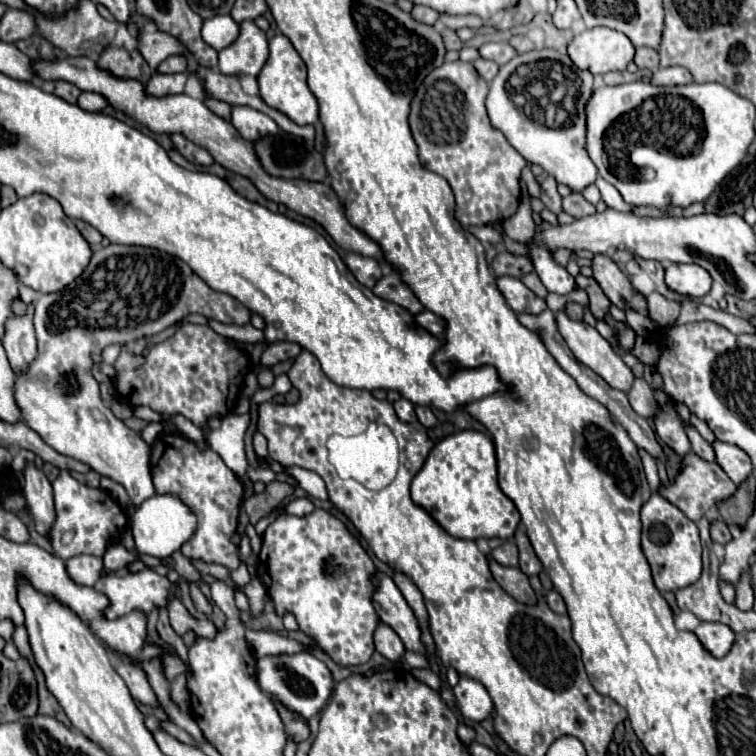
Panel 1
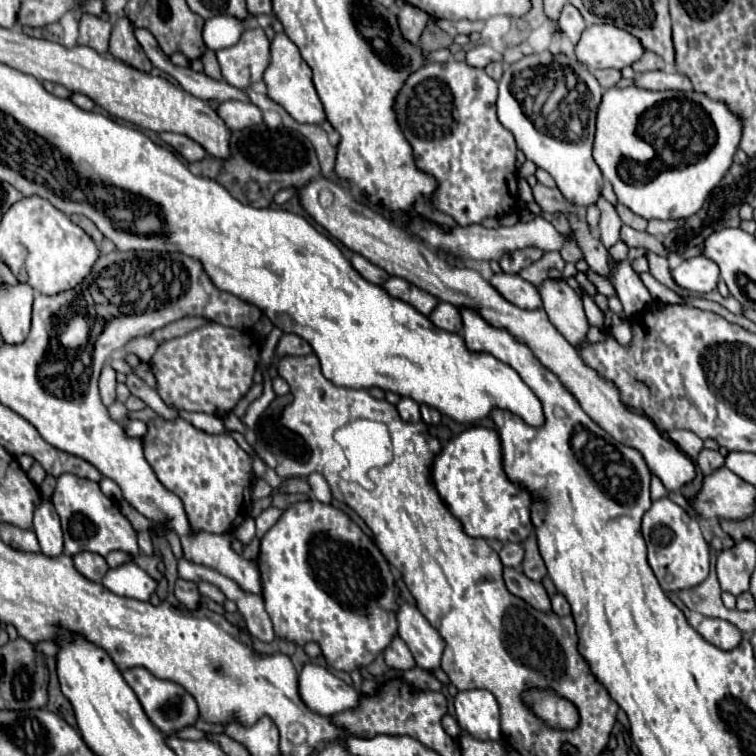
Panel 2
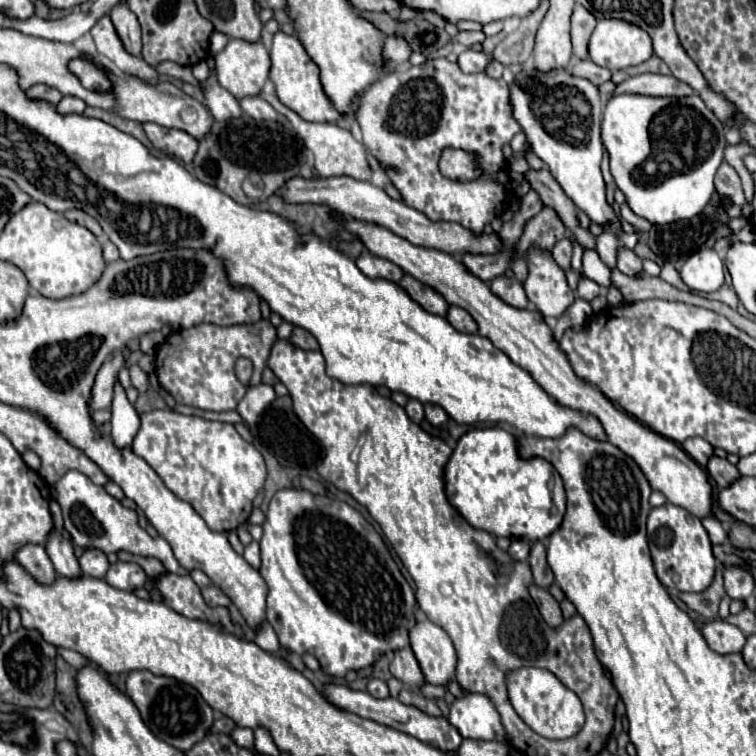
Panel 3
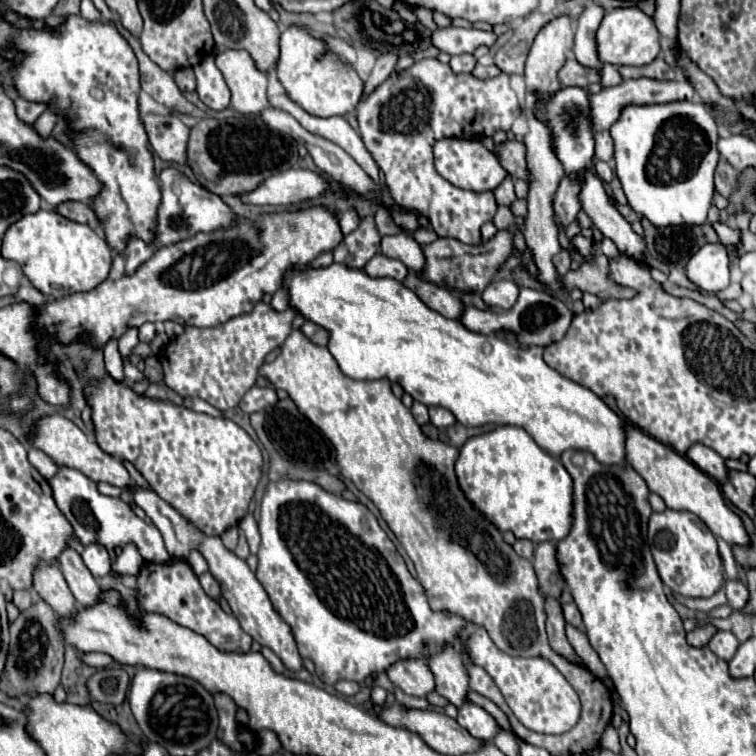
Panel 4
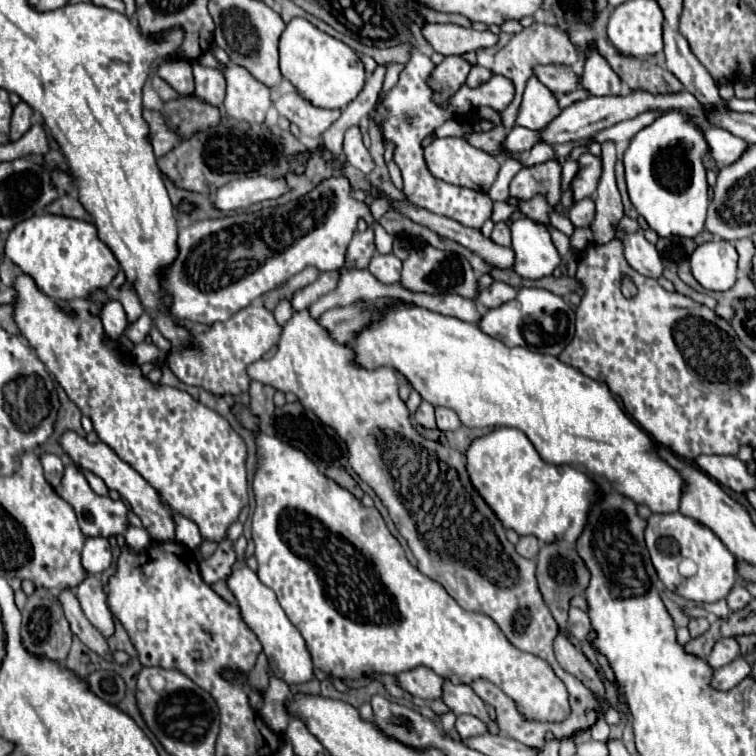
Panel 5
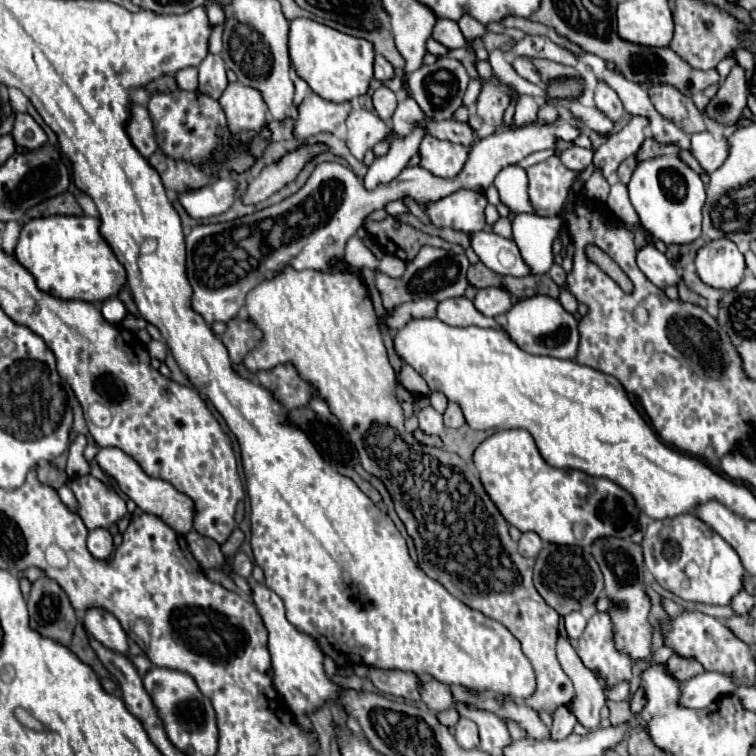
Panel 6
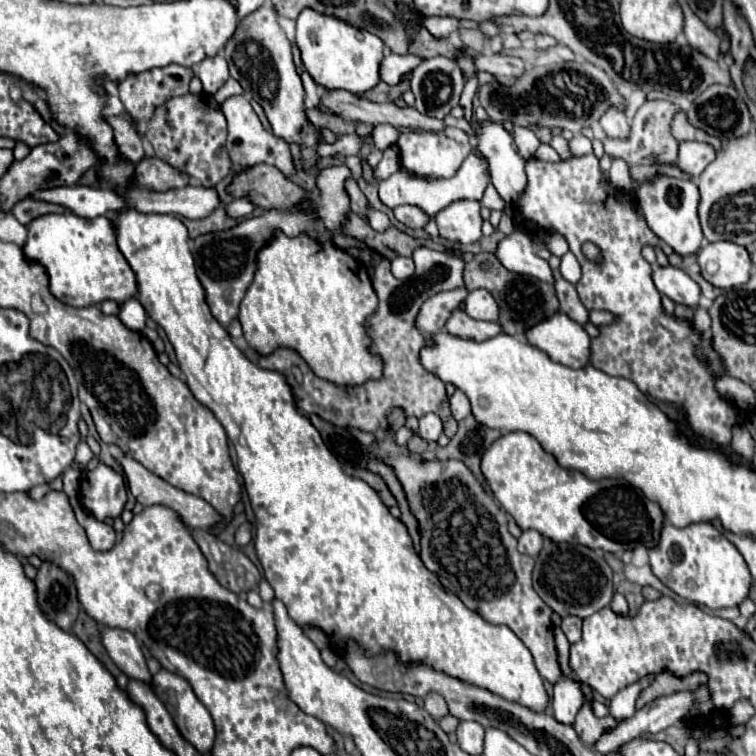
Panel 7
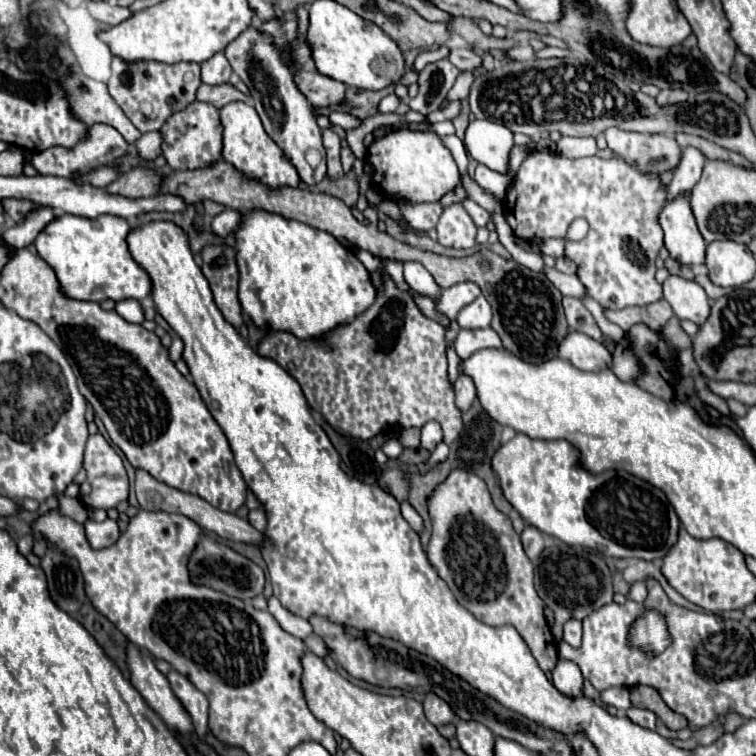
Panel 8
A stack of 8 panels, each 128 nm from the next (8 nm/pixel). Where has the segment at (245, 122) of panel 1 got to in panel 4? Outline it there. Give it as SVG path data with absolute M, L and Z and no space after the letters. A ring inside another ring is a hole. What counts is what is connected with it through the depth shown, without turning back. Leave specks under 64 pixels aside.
M214 56L204 58L192 68L196 74L196 92L200 100L212 110L224 110L230 106L230 90L222 78L222 72L214 66Z

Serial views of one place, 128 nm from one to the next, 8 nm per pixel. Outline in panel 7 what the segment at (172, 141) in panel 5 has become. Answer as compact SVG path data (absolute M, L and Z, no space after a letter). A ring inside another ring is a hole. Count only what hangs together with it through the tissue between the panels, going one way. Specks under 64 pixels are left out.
M104 112L104 120L112 126L114 130L114 142L118 148L118 158L126 160L126 162L140 162L144 156L144 148L142 148L142 140L136 134L136 128L130 120L126 120L124 116L112 116Z

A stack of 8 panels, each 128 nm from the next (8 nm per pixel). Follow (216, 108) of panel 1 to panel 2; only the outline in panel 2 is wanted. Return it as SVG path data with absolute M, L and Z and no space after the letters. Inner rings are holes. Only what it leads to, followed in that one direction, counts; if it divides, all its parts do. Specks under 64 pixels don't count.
M208 50L208 52L202 56L202 62L204 62L204 74L206 74L206 76L216 78L216 80L222 78L222 74L220 74L220 66L218 66L216 52L214 52L214 50Z

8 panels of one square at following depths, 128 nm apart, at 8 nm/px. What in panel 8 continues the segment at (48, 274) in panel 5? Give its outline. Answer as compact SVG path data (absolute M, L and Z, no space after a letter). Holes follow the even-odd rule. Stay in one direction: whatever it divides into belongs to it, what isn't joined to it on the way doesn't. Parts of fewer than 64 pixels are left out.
M62 214L50 222L36 238L34 246L52 270L56 272L62 292L76 300L102 302L112 298L114 302L134 298L142 300L152 292L152 280L148 272L128 252L128 234L132 226L120 216L102 214L98 218L82 218Z

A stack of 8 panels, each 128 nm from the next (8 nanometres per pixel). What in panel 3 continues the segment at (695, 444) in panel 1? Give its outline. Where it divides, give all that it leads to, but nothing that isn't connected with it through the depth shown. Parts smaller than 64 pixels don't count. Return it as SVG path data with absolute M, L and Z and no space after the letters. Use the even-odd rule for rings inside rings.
M712 456L708 466L706 466L708 474L714 478L714 482L720 486L720 488L728 488L730 484L734 484L738 478L740 478L740 472L734 464L730 464L728 460L722 460L718 456Z

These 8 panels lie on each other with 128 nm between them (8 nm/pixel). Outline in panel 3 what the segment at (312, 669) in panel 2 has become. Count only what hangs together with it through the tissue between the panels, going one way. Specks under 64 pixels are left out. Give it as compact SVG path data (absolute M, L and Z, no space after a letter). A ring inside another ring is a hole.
M326 686L324 690L326 698L336 704L338 708L342 710L348 710L348 712L354 712L362 718L368 718L368 720L374 720L378 724L384 724L384 726L390 726L390 728L396 728L400 732L406 732L414 738L418 738L420 742L424 744L434 744L438 750L442 752L448 752L448 750L458 750L460 742L462 742L462 736L460 732L456 732L456 728L448 722L446 716L428 716L426 712L418 710L416 706L406 706L402 704L400 700L396 698L384 698L384 700L378 700L378 698L372 698L368 692L358 692L358 690L350 690L346 686Z

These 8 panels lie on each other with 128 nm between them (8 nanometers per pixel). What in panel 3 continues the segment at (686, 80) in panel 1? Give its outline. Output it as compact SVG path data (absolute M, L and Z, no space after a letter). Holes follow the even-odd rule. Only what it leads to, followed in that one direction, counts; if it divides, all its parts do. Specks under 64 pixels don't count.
M638 74L632 78L626 78L624 82L620 82L614 92L610 92L610 96L616 94L642 94L642 96L690 96L694 94L694 90L674 78L674 76L662 76L662 74Z

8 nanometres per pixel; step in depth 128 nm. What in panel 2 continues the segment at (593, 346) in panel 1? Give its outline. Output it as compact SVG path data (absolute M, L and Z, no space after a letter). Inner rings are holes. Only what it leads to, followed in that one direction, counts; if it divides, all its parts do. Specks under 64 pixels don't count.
M546 278L538 286L538 294L542 298L542 308L546 310L550 322L556 330L572 344L578 346L586 340L588 320L582 308L582 300L568 286L566 280Z

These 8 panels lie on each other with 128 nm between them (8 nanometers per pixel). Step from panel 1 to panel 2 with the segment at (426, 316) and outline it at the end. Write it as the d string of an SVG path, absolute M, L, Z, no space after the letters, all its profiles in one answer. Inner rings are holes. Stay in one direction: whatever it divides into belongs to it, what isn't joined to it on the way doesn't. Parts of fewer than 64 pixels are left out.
M440 302L438 308L430 314L430 320L442 328L442 330L448 330L448 332L460 332L462 330L462 318L460 318L460 310L452 304L446 304L446 302Z

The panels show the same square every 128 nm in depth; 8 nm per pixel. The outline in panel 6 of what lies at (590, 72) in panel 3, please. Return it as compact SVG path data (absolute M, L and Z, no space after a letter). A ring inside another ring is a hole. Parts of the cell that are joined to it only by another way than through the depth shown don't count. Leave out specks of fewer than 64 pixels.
M510 58L510 64L512 64L512 68L522 76L522 78L526 78L528 82L532 82L532 84L540 84L540 74L538 74L538 70L534 68L534 64L528 60L528 58Z

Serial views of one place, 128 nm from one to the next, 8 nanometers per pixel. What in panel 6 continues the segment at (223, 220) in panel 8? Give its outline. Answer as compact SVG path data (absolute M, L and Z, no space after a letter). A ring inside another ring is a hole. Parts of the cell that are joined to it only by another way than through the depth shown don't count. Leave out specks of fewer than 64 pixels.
M302 144L298 150L286 154L282 160L278 160L276 164L272 166L266 166L258 178L254 178L250 184L248 184L248 190L246 194L242 196L242 202L244 204L258 204L262 200L266 200L268 196L272 196L274 192L278 192L284 184L292 182L298 172L304 168L304 164L316 156L324 152L324 146L322 144L314 144L314 146L308 146L308 144Z

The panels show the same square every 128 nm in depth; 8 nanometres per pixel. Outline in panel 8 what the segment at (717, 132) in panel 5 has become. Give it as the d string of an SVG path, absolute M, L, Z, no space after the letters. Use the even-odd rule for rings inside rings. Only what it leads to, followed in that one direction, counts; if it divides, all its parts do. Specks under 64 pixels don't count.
M688 146L682 152L682 162L678 164L678 170L674 172L668 188L666 188L666 200L674 200L678 196L688 196L690 190L696 186L700 174L702 174L702 166L704 166L702 152L698 148Z

